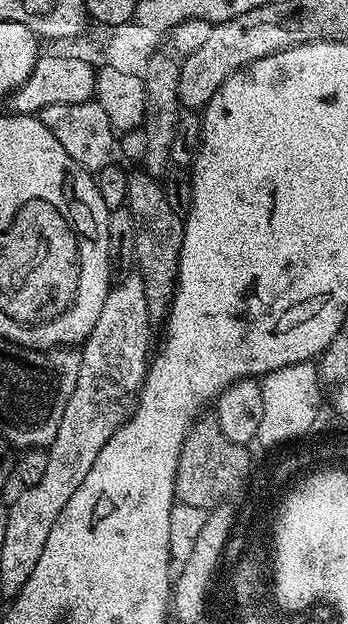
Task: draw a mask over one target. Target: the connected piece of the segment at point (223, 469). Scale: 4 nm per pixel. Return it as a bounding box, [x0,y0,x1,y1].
[176,421,252,512]

